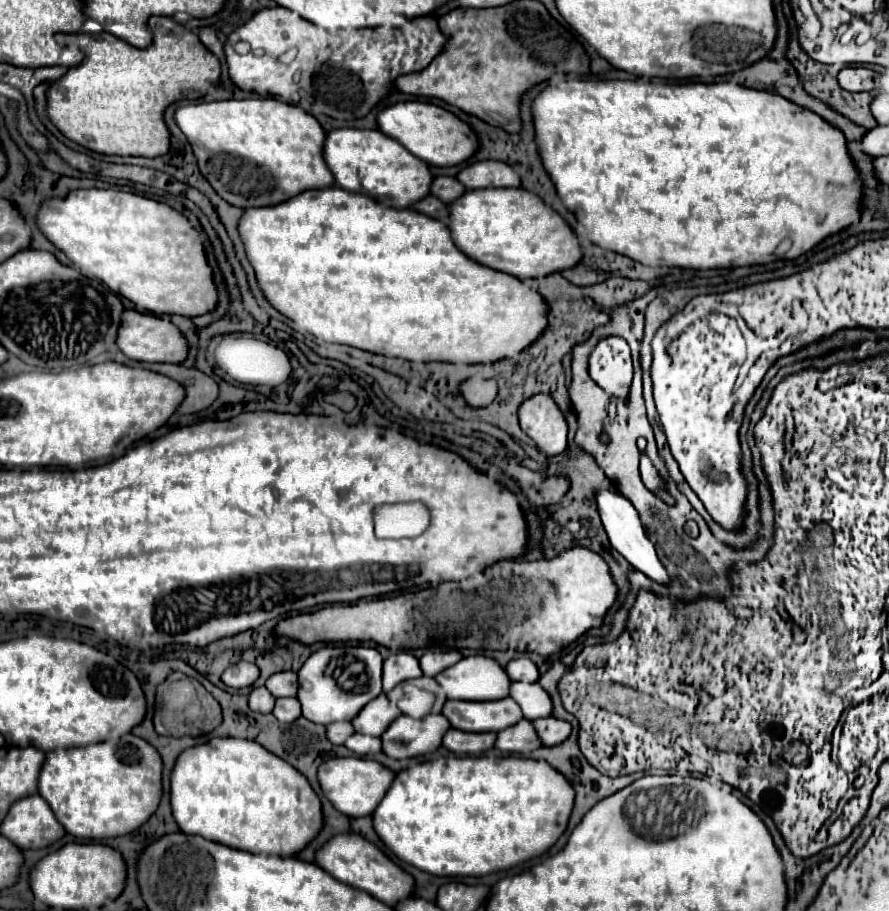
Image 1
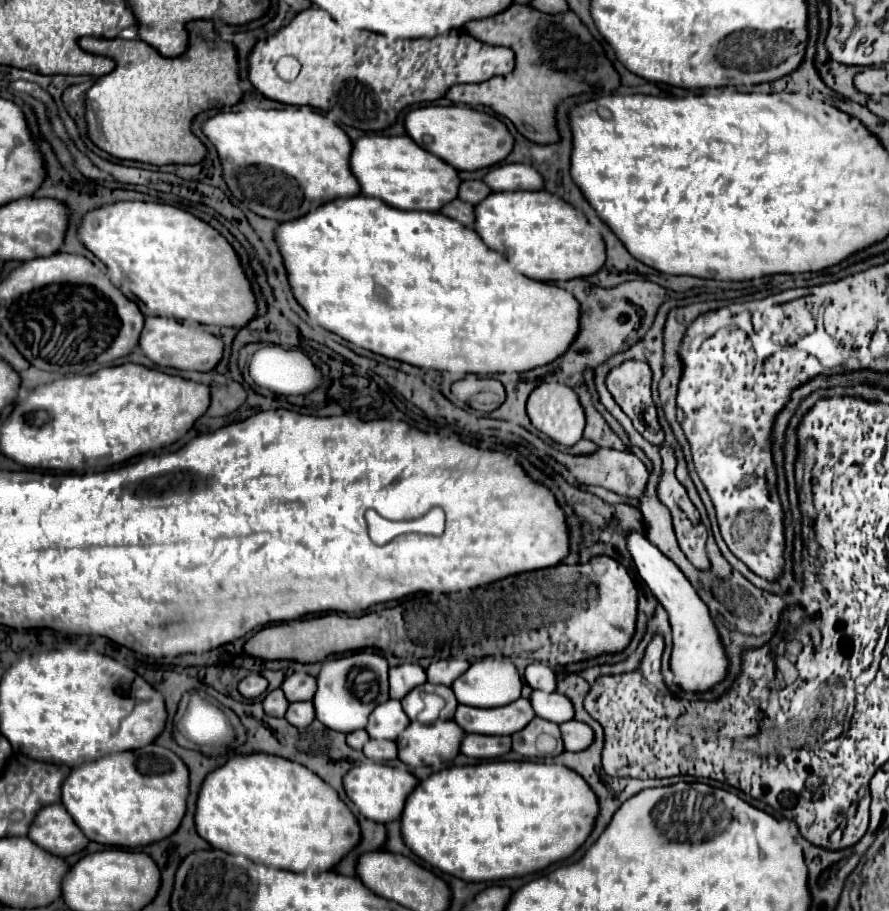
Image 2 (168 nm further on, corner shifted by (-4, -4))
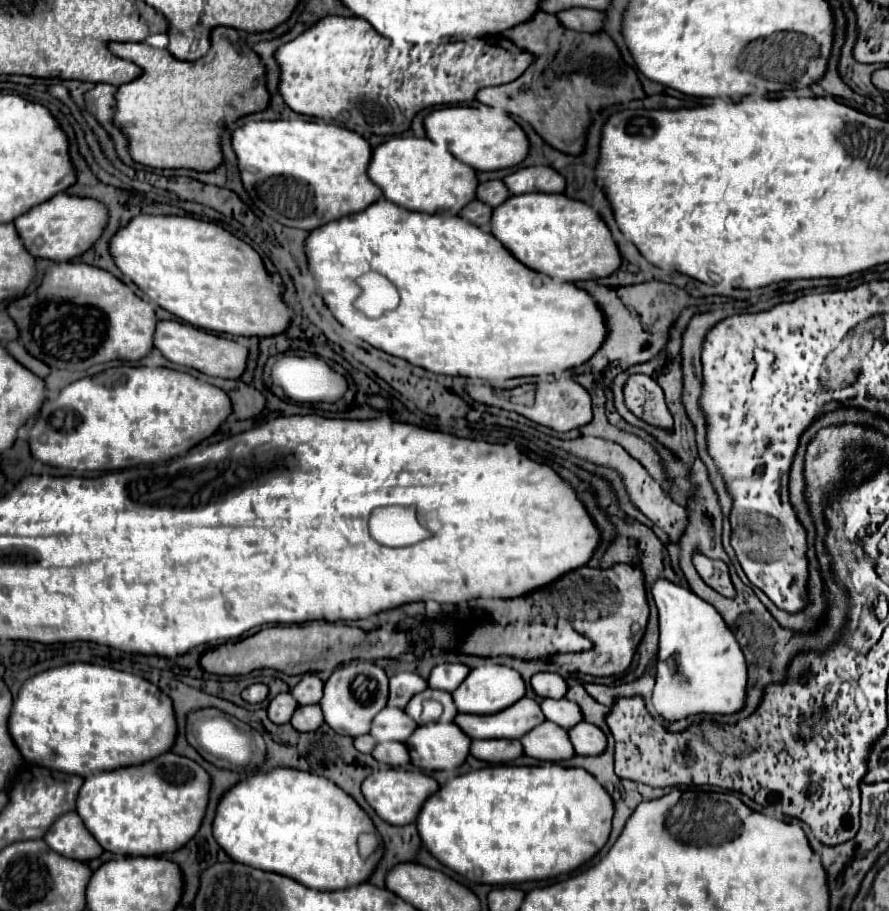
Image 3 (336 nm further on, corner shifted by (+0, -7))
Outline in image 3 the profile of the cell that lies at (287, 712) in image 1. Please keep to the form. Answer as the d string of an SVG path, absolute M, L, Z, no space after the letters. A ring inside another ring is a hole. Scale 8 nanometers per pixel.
M304 705L298 707L290 719L292 727L298 731L314 731L322 725L322 709L318 705Z

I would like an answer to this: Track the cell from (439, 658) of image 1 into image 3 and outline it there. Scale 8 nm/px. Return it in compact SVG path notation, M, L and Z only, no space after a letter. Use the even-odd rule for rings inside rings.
M440 663L432 669L430 679L428 679L428 687L452 693L466 679L468 673L470 673L470 669L462 663Z

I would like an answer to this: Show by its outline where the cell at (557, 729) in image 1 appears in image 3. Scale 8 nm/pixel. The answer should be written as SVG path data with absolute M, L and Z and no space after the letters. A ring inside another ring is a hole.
M580 721L572 729L568 729L568 737L576 755L600 755L606 747L604 733L596 725L586 721Z

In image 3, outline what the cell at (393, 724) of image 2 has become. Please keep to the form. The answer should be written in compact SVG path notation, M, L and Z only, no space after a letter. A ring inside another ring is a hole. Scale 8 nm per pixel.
M384 707L372 721L372 731L374 739L378 743L386 741L406 741L410 733L416 729L416 721L408 717L402 709L396 707Z

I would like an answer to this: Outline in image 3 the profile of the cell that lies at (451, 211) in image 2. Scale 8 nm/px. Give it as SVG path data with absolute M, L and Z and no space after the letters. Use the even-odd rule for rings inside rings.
M470 201L462 211L460 211L460 217L462 219L468 219L470 223L478 225L478 227L488 227L490 223L490 213L492 213L492 207L488 207L486 203L482 201Z

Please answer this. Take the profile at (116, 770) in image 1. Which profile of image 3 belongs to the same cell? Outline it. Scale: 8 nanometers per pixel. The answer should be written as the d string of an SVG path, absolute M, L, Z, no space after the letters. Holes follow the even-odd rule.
M168 751L140 765L98 771L86 777L78 791L76 813L106 851L160 855L176 851L194 837L206 811L208 789L210 777L198 763Z

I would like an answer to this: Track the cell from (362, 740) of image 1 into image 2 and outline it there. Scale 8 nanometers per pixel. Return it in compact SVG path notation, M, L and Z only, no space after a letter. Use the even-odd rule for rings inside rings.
M370 740L366 748L362 748L362 752L372 762L388 762L398 758L398 748L392 740Z

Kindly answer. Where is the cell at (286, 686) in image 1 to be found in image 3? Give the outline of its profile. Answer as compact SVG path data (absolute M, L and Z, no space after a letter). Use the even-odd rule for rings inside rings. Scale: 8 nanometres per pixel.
M308 673L308 675L302 677L302 681L290 693L298 701L298 705L312 705L312 703L320 701L322 687L324 687L324 683L316 675Z

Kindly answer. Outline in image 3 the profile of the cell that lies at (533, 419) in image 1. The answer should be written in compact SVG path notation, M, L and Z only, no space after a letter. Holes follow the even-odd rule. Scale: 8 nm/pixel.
M558 379L558 381L550 381L550 383L532 383L532 385L522 385L522 387L516 387L510 391L490 389L490 385L478 383L478 385L466 385L464 391L476 403L484 403L490 407L500 407L500 409L512 409L512 411L528 417L530 421L550 427L560 433L580 429L582 425L592 421L590 395L586 393L586 389L582 389L572 379Z

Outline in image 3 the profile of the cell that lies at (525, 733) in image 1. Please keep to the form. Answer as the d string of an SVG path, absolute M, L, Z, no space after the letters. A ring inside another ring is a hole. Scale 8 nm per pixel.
M544 721L520 739L524 753L540 761L564 761L574 757L572 743L566 735L566 729L558 727L552 721Z

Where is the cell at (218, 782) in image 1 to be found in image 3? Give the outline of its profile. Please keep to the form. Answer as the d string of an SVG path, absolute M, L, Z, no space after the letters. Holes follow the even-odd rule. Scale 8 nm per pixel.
M274 767L270 771L260 771L238 781L234 787L230 787L230 791L226 791L226 795L222 795L216 807L216 817L212 821L212 835L230 859L292 877L298 883L320 891L350 887L356 883L364 883L370 877L378 859L376 855L370 855L368 859L360 857L360 833L376 833L376 829L370 817L350 795L346 795L328 779L290 767Z

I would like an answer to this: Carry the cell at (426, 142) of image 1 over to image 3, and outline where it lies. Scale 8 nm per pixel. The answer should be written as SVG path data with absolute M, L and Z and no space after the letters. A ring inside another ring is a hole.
M444 107L424 117L426 137L446 147L460 163L476 171L496 171L518 165L528 153L528 139L524 131L508 115L500 115L490 107Z

